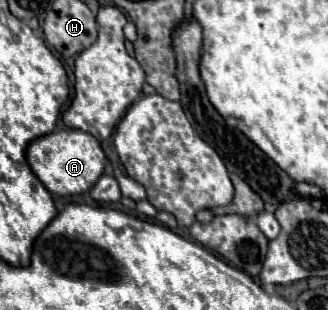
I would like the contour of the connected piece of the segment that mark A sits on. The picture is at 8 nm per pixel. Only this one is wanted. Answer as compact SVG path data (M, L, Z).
M59 130L35 138L27 148L27 162L33 174L49 192L55 192L59 196L73 196L91 190L93 182L97 182L97 178L103 174L107 156L91 134L83 130Z

